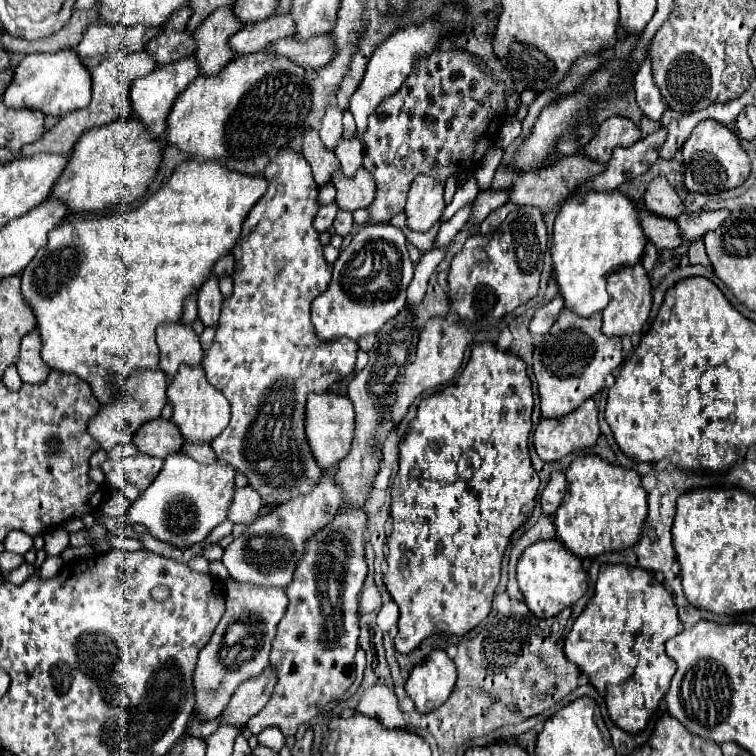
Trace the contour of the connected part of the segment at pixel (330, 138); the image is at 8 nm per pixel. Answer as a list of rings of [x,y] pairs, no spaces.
[[[333,99],[331,105],[327,107],[327,113],[325,113],[323,121],[321,121],[321,131],[319,131],[321,141],[323,141],[323,145],[325,145],[329,151],[335,151],[335,147],[337,147],[337,143],[339,143],[339,139],[341,139],[341,133],[343,133],[341,117],[343,117],[343,115],[339,115],[339,109],[335,107],[335,99]]]

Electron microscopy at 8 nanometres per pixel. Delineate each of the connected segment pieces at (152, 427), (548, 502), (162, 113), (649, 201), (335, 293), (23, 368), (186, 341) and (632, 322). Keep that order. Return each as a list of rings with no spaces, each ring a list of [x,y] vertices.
[[[157,417],[155,421],[145,423],[135,433],[133,443],[135,443],[139,453],[165,459],[171,453],[179,453],[185,445],[185,439],[183,439],[179,427],[175,427],[173,421]]]
[[[555,471],[541,495],[541,507],[543,507],[543,513],[547,515],[553,515],[557,511],[557,507],[561,505],[563,501],[563,495],[567,491],[567,481],[565,481],[565,475],[561,471]]]
[[[185,57],[183,61],[175,61],[163,67],[157,67],[153,73],[135,79],[133,89],[131,89],[131,101],[133,101],[133,117],[137,117],[139,121],[143,121],[147,125],[147,129],[159,137],[167,133],[167,117],[169,111],[175,103],[175,99],[179,97],[179,93],[185,91],[185,87],[199,75],[199,65],[195,61],[195,57]]]
[[[657,177],[651,181],[643,197],[643,205],[653,215],[659,215],[665,219],[677,219],[679,215],[685,213],[683,201],[679,199],[679,195],[675,193],[675,189],[669,185],[665,177]]]
[[[389,223],[363,225],[335,261],[329,289],[311,305],[311,321],[317,335],[321,339],[349,337],[357,341],[367,333],[379,331],[405,307],[405,289],[411,277],[413,263],[407,255],[403,231]]]
[[[33,331],[23,337],[17,371],[25,383],[43,383],[51,373],[51,369],[41,357],[41,349],[43,349],[43,341],[39,331]]]
[[[169,323],[157,329],[157,345],[161,349],[161,371],[171,381],[181,365],[199,367],[203,359],[203,351],[199,345],[199,337],[185,323]]]
[[[635,265],[635,267],[623,267],[619,271],[615,271],[609,279],[607,279],[607,291],[609,291],[609,305],[603,309],[603,327],[601,331],[607,337],[625,337],[625,335],[633,335],[633,333],[641,333],[643,325],[649,319],[649,311],[651,311],[651,285],[649,285],[649,277],[643,269],[643,265]]]

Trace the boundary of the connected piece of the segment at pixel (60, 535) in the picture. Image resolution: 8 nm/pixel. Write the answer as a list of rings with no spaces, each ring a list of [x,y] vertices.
[[[55,527],[43,533],[47,555],[61,555],[69,547],[69,533],[63,527]]]

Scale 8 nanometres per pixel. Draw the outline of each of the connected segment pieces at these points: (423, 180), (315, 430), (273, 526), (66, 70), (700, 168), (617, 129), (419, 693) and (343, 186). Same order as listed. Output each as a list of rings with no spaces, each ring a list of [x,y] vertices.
[[[419,175],[409,189],[405,215],[407,227],[411,231],[427,231],[431,225],[437,223],[441,211],[445,209],[443,203],[443,183],[435,183],[425,175]]]
[[[311,393],[307,397],[307,441],[311,443],[311,449],[315,451],[315,459],[319,459],[319,465],[329,469],[347,455],[347,451],[351,449],[353,429],[355,411],[347,397],[335,393]]]
[[[325,473],[323,483],[315,485],[315,489],[299,499],[291,499],[283,505],[277,505],[269,515],[261,517],[253,525],[247,527],[243,535],[233,539],[233,543],[225,549],[223,565],[229,575],[237,581],[245,581],[261,587],[287,587],[293,581],[293,573],[297,563],[305,553],[305,543],[323,527],[331,523],[341,505],[341,491],[333,483],[333,475]]]
[[[65,47],[55,53],[27,55],[17,65],[13,81],[9,83],[3,95],[3,101],[9,107],[15,107],[15,109],[31,107],[31,109],[43,111],[45,115],[59,115],[59,117],[75,109],[83,109],[89,103],[89,99],[91,99],[91,73],[81,63],[73,47]]]
[[[715,119],[697,123],[689,139],[683,143],[685,187],[693,193],[721,193],[739,187],[751,173],[751,159],[739,145],[739,137]]]
[[[609,117],[599,125],[597,135],[585,145],[585,155],[599,163],[607,163],[615,147],[629,147],[639,139],[641,131],[631,119]]]
[[[435,649],[425,661],[413,667],[405,691],[419,713],[431,713],[447,701],[457,681],[457,667],[445,651]]]
[[[357,169],[353,177],[345,177],[341,171],[335,171],[333,185],[337,189],[337,205],[345,211],[365,209],[375,199],[375,179],[367,169]]]

